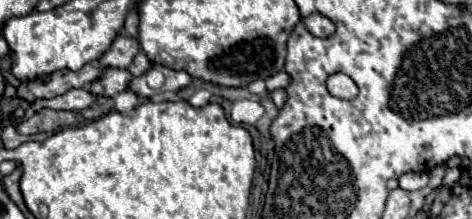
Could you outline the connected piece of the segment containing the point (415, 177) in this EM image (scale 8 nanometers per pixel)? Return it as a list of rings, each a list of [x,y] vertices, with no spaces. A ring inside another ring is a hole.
[[[407,172],[399,178],[399,186],[403,190],[421,190],[427,186],[427,174],[425,172]]]

